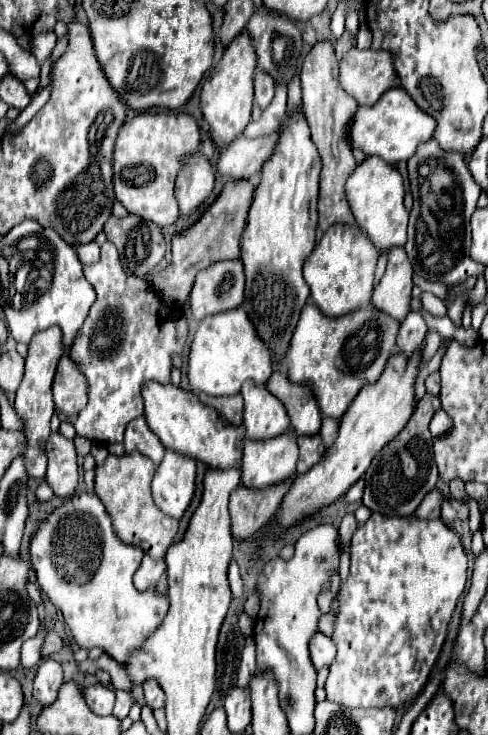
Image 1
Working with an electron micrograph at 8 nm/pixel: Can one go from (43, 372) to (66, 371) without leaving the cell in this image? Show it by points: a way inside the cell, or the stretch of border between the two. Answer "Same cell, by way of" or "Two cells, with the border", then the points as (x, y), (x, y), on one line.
Two cells, with the border (57, 413), (56, 407), (54, 406), (52, 384), (57, 370), (57, 365), (59, 364), (59, 359), (61, 359), (65, 351)

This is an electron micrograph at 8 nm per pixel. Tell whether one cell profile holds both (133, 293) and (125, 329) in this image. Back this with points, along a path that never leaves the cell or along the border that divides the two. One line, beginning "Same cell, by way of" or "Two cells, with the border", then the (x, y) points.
Same cell, by way of (130, 311)

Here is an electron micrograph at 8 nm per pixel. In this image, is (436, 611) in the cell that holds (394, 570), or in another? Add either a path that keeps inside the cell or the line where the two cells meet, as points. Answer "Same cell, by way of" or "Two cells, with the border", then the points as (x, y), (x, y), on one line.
Same cell, by way of (433, 605)

